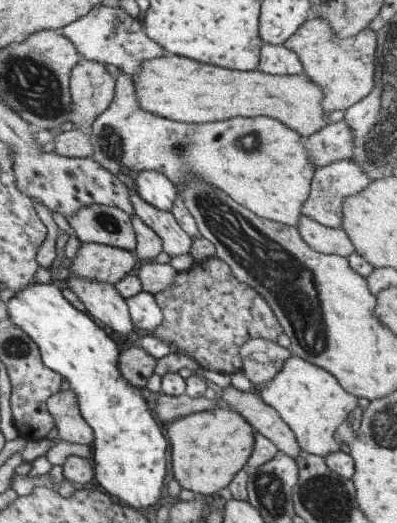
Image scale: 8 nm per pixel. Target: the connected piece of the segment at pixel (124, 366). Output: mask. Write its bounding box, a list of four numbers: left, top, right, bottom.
[117,345,157,386]

